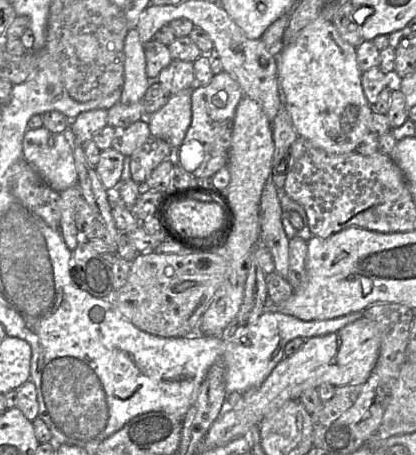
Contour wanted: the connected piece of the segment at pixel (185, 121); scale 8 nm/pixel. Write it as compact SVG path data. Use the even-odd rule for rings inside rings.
M193 88L172 95L162 108L147 117L150 133L167 141L172 148L182 143L192 121Z

